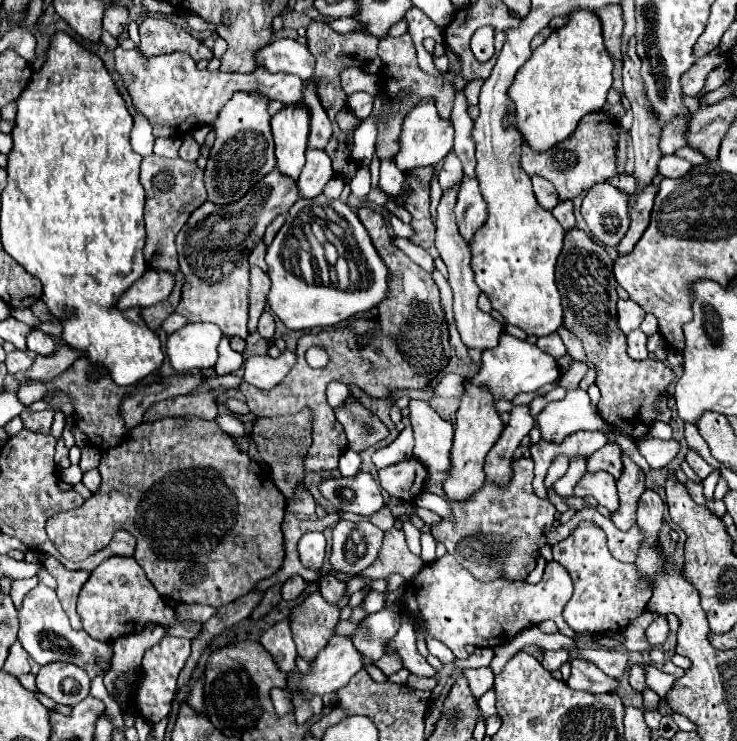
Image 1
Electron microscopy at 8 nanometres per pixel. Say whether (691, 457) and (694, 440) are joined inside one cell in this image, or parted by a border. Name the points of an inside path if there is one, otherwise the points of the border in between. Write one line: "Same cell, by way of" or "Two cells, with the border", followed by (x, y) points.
Two cells, with the border (690, 449), (696, 450), (704, 458), (704, 460), (706, 460), (706, 462), (708, 462), (714, 468), (715, 471)

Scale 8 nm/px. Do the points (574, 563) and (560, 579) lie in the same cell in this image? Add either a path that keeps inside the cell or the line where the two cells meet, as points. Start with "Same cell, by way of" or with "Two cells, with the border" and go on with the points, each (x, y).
Two cells, with the border (554, 560), (568, 570), (573, 582), (573, 596), (564, 606), (562, 614), (566, 624), (577, 634)

